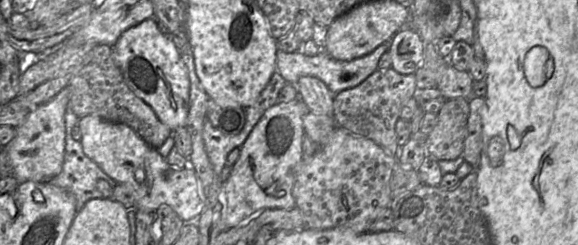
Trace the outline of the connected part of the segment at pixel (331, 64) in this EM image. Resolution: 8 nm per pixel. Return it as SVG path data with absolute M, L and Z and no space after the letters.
M392 39L379 45L369 54L351 61L339 61L332 58L327 52L321 50L314 56L307 56L300 51L287 53L280 49L276 52L276 72L278 72L287 83L295 84L302 76L313 76L320 79L333 93L353 88L363 82L368 76L378 69L378 62L383 53L388 51Z

